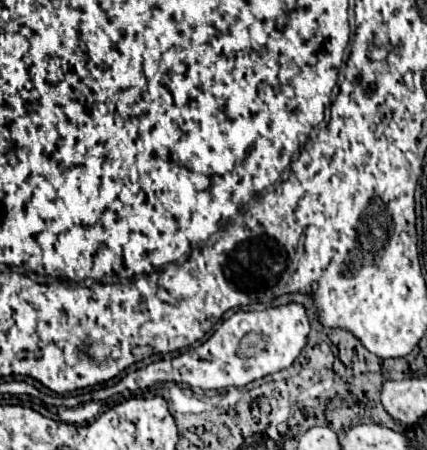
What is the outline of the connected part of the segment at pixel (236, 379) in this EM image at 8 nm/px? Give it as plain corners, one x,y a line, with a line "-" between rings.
295,301
279,307
269,307
265,311
235,311
201,347
189,349
171,359
159,359
137,371
129,371
113,387
95,389
95,399
107,399
127,389
136,394
157,381
187,383
201,389
227,389
233,385
241,387
269,373
291,367
297,355
307,345
309,331
311,325
307,311
301,303

